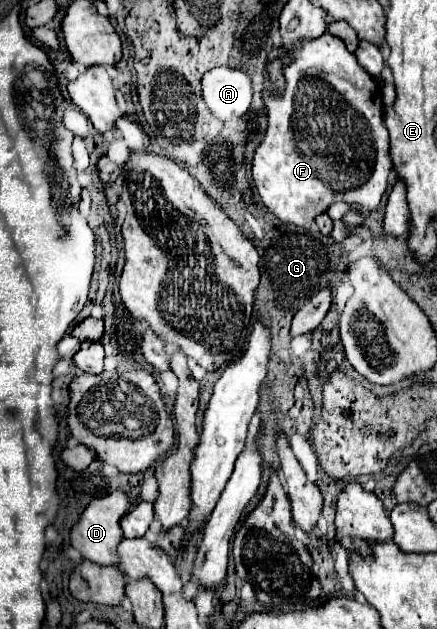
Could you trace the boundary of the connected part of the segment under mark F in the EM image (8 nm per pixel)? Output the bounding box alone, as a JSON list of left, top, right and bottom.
[252,32,392,228]

